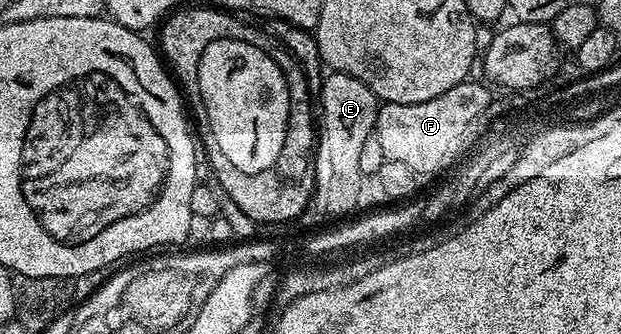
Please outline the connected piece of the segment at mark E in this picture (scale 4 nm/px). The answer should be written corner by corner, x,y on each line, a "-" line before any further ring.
327,72
322,78
322,109
320,113
320,128
316,133
316,148
314,150
314,167
312,170
312,205
322,205
326,209
322,215
326,219
342,217
350,213
358,205
358,196
362,193
362,182
364,176
360,171
359,154
360,147
369,137
375,136
374,124
378,118
380,102
366,84
347,73

